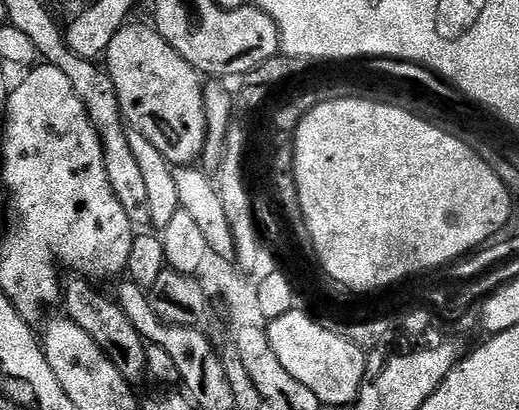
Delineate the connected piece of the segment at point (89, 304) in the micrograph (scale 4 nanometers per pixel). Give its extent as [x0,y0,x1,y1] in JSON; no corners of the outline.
[61,282,148,385]

